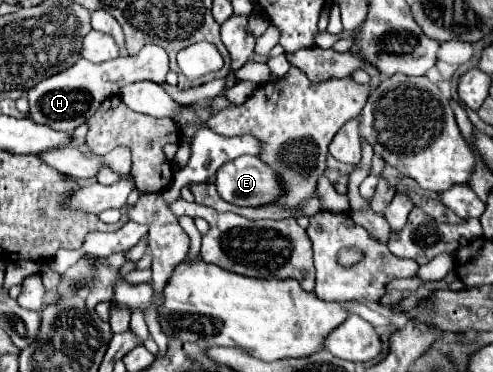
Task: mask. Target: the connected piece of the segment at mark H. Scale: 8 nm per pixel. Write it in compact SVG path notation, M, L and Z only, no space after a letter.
M145 45L137 55L133 57L117 57L107 63L91 63L87 59L79 59L73 67L69 67L65 73L51 75L43 79L39 85L29 89L29 113L35 123L47 125L57 131L73 131L81 123L85 123L99 105L107 97L115 97L117 91L135 81L153 81L157 85L165 83L165 75L169 73L169 57L167 53L157 45Z

